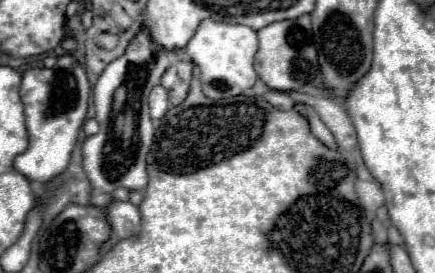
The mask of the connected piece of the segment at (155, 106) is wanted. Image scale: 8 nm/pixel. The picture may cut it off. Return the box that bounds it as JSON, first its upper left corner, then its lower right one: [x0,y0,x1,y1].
[149,85,169,119]

